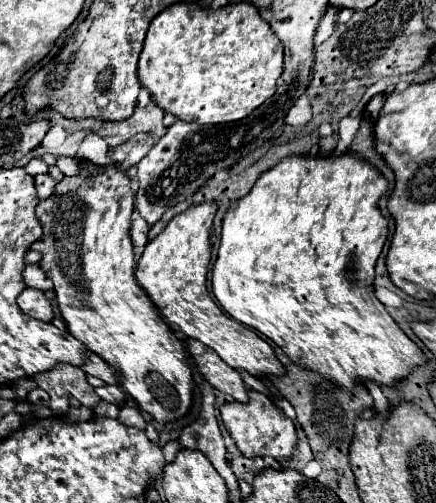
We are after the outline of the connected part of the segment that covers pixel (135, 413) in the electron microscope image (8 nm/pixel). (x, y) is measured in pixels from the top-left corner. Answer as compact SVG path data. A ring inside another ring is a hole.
M123 405L120 408L118 421L123 425L137 427L141 430L145 430L147 424L142 414L136 407L131 407L129 405Z

